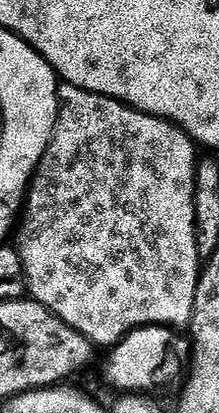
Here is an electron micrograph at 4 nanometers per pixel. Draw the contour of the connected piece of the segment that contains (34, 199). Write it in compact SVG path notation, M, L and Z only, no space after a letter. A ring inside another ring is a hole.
M67 83L61 84L58 92L60 114L52 132L52 142L48 144L48 149L38 163L36 174L31 179L24 198L22 216L18 221L18 248L24 268L26 289L31 300L42 303L42 307L58 315L58 319L70 323L70 327L86 335L86 339L90 339L96 347L117 345L121 337L136 329L143 329L145 325L162 325L176 331L183 330L183 325L184 328L191 326L196 288L202 272L202 260L196 242L195 217L197 146L183 129L171 121L143 113L106 95L91 93Z

